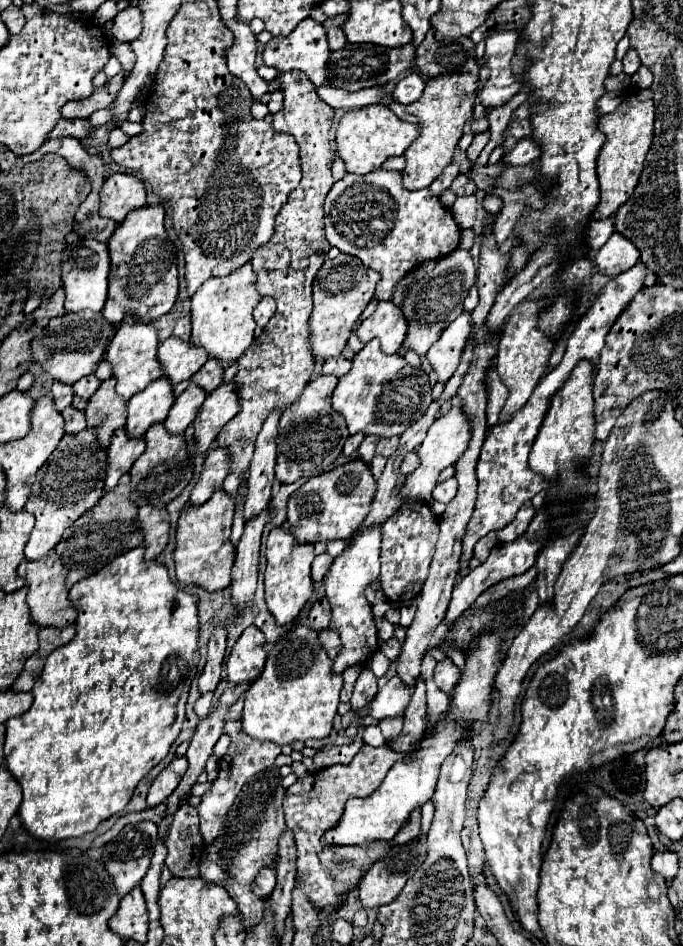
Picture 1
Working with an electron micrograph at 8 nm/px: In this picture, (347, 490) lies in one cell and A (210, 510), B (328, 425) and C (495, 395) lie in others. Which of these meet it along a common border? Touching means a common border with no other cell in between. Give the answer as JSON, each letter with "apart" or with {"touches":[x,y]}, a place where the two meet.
{"A":"apart","B":{"touches":[318,474]},"C":"apart"}

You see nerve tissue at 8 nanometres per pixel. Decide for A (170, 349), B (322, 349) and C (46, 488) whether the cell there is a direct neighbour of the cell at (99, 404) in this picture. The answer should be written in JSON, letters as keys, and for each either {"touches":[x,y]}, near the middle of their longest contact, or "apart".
{"A":"apart","B":"apart","C":{"touches":[97,437]}}

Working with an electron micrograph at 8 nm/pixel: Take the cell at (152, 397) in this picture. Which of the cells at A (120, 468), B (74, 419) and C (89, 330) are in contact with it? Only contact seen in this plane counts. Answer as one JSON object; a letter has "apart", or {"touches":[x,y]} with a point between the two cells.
{"A":{"touches":[130,436]},"B":"apart","C":"apart"}

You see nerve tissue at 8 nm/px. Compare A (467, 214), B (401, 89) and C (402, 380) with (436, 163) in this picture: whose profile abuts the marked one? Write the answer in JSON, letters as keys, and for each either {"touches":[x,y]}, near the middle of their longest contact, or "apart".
{"A":"apart","B":{"touches":[420,96]},"C":"apart"}

